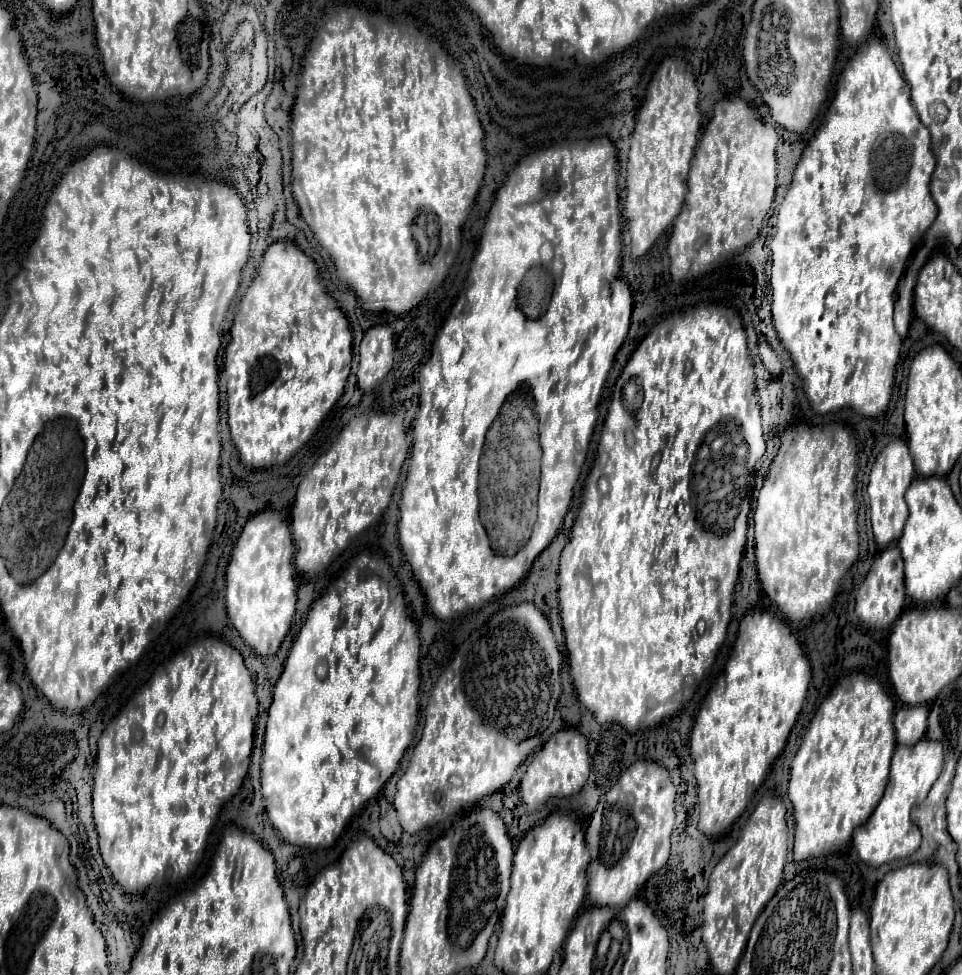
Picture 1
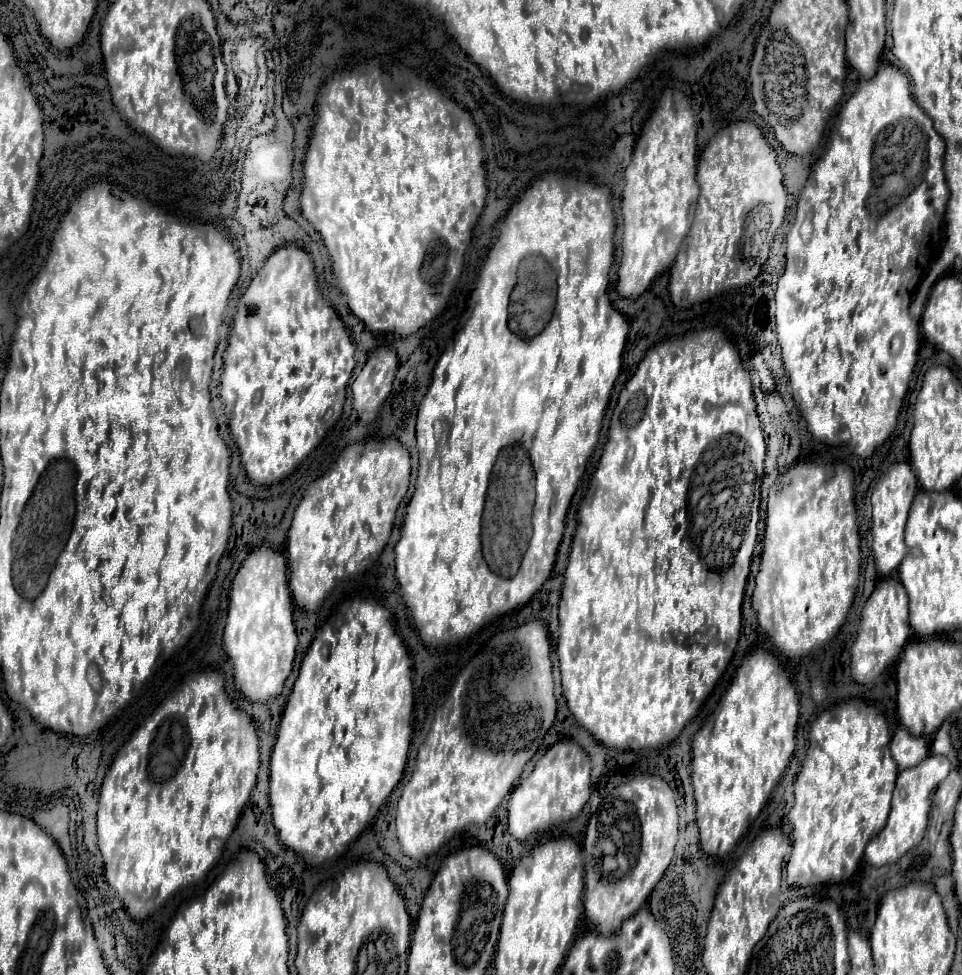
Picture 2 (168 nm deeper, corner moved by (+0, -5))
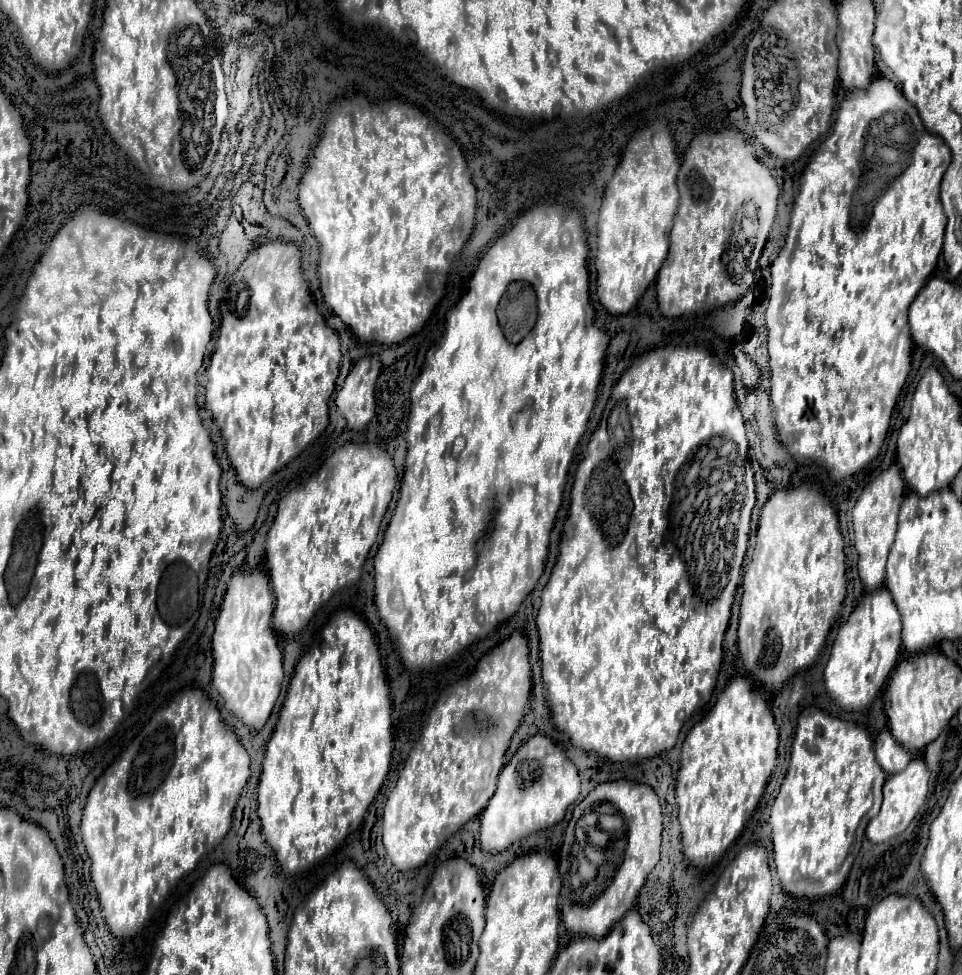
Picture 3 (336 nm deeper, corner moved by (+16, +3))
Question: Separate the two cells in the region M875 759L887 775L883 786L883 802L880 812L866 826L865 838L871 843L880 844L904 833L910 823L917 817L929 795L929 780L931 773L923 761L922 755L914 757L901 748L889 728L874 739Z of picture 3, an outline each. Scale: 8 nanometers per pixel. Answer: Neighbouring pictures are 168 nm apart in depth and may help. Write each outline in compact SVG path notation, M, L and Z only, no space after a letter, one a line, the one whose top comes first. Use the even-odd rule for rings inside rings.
M884 728L878 737L875 737L874 748L876 762L887 776L903 772L913 758L897 744L889 728Z
M915 755L908 763L907 769L901 773L895 773L895 776L887 776L883 786L883 802L880 812L866 826L865 838L871 843L880 844L904 833L925 805L929 795L930 775L922 755Z

